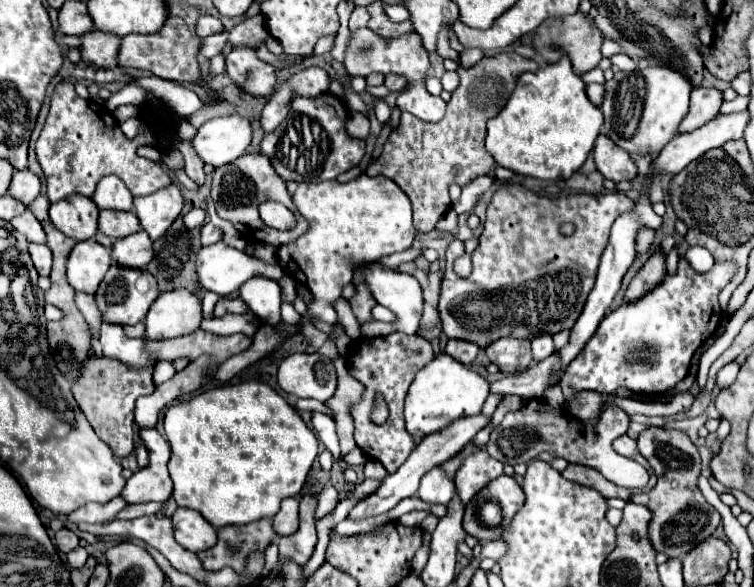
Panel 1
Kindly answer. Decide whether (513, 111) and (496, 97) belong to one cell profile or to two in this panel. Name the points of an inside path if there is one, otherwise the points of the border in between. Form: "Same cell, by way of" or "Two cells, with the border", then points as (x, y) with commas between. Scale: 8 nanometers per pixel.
Two cells, with the border (485, 139), (486, 124), (489, 122), (489, 119), (496, 117), (501, 112), (501, 109), (507, 104), (509, 97), (513, 94), (519, 77), (528, 72)

